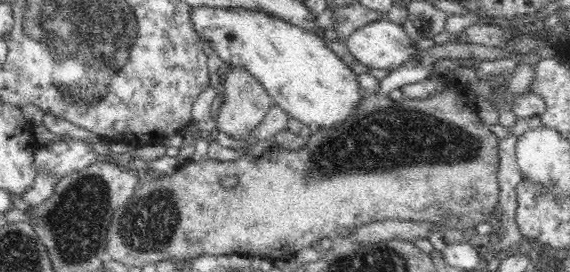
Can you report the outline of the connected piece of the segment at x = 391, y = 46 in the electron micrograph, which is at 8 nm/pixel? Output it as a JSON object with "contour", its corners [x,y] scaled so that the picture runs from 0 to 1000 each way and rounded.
{"contour":[[[674,66],[633,96],[614,125],[607,158],[612,188],[628,228],[642,235],[647,250],[674,250],[684,261],[704,246],[712,228],[723,235],[723,206],[732,188],[723,173],[723,158],[728,151],[711,114],[709,92],[702,96]]]}

